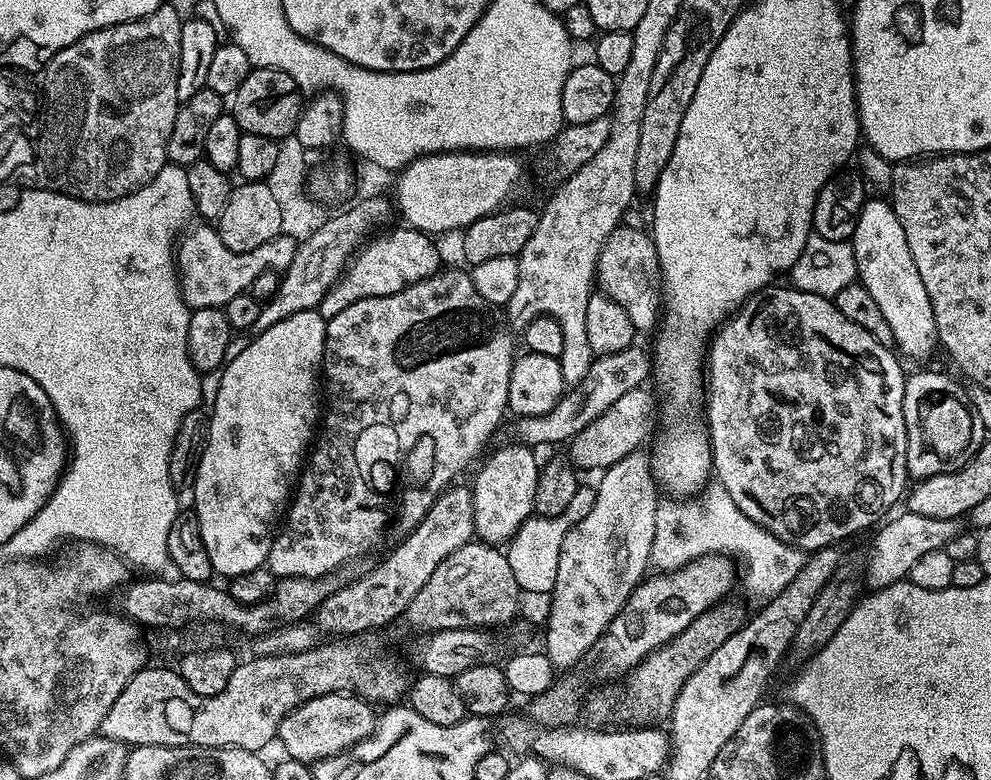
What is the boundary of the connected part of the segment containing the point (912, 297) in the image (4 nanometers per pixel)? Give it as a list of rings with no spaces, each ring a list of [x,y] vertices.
[[[865,199],[850,243],[859,283],[864,284],[874,302],[878,302],[882,315],[890,325],[890,334],[894,334],[894,345],[899,355],[924,360],[932,351],[937,351],[934,310],[926,295],[926,286],[922,286],[918,266],[914,266],[910,246],[906,246],[906,230],[902,230],[902,222],[898,222],[898,214],[894,214],[887,199]]]

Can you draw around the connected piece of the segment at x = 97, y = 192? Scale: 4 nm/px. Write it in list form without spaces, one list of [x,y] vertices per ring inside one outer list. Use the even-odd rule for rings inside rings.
[[[164,8],[164,12],[156,12],[156,16],[148,16],[148,20],[140,20],[140,24],[124,24],[124,28],[108,28],[108,32],[96,32],[96,36],[89,36],[87,33],[78,40],[68,43],[57,54],[56,60],[52,62],[49,68],[49,107],[48,113],[42,117],[42,123],[39,125],[38,131],[42,139],[35,144],[38,150],[38,185],[47,188],[49,192],[64,192],[68,196],[77,196],[80,200],[117,200],[126,194],[130,194],[134,190],[138,190],[142,186],[146,186],[146,182],[150,182],[154,178],[154,174],[158,174],[158,170],[162,170],[168,160],[166,154],[166,142],[170,142],[170,130],[174,130],[174,118],[178,114],[181,106],[181,100],[178,98],[178,50],[182,50],[182,17],[178,14],[178,10],[174,8]]]

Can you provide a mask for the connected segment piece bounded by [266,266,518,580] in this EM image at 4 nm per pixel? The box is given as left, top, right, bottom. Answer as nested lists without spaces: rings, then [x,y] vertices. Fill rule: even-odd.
[[[441,267],[440,271],[430,278],[422,278],[422,282],[414,282],[414,286],[406,286],[406,290],[398,290],[398,294],[363,296],[358,302],[346,306],[346,310],[334,314],[334,318],[326,322],[322,365],[322,380],[326,388],[328,384],[326,411],[322,416],[318,439],[307,457],[294,489],[294,495],[287,505],[282,527],[272,538],[266,567],[273,577],[281,580],[286,578],[317,580],[319,576],[333,575],[343,564],[348,564],[351,560],[356,560],[359,556],[382,547],[391,536],[396,542],[405,540],[420,525],[422,518],[430,510],[432,503],[439,498],[440,493],[455,481],[452,479],[483,450],[488,439],[495,434],[500,419],[506,416],[510,370],[518,355],[518,340],[517,337],[516,340],[512,337],[515,336],[514,330],[508,324],[505,313],[497,305],[488,304],[486,298],[482,298],[482,294],[474,290],[471,275],[463,267],[460,268]]]

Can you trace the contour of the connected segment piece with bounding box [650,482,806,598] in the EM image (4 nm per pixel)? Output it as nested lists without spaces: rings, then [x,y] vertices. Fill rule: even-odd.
[[[709,482],[695,496],[672,503],[676,504],[661,503],[656,515],[650,561],[653,569],[673,572],[691,560],[719,554],[742,565],[742,584],[744,580],[744,588],[750,595],[771,598],[786,590],[788,583],[804,566],[806,556],[801,549],[782,542],[761,524],[746,518],[746,514],[734,506],[734,498],[726,494],[719,482]]]

